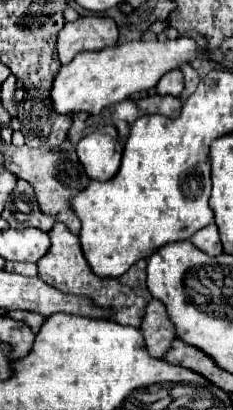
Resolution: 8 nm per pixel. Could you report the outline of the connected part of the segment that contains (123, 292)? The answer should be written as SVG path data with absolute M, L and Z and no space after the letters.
M55 223L55 227L49 231L49 237L51 237L51 249L49 253L39 259L37 263L37 269L39 269L39 277L63 291L63 293L69 293L69 295L81 295L81 297L87 297L93 301L93 305L97 307L105 307L105 309L111 309L113 313L109 315L109 321L115 321L115 323L121 323L121 325L131 325L131 327L139 327L141 325L141 319L143 319L143 313L145 313L145 307L147 303L151 301L151 293L147 291L147 285L145 285L145 279L147 279L147 273L145 273L145 267L147 267L147 261L141 259L137 261L125 275L121 277L115 277L115 279L101 279L97 277L91 267L87 265L83 253L81 253L81 245L79 245L79 237L73 235L63 223Z

